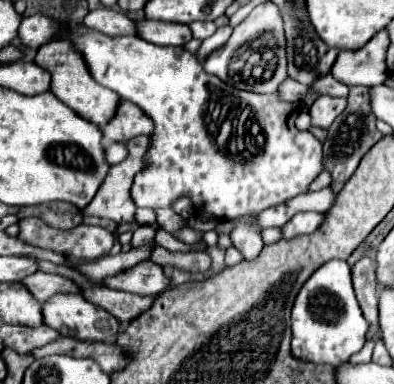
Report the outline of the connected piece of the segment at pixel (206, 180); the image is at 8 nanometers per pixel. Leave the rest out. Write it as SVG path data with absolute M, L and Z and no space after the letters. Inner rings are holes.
M68 23L66 29L68 33L64 39L68 39L86 59L94 81L116 91L122 99L132 101L154 121L148 167L136 175L130 191L132 201L138 207L170 207L180 195L190 195L194 211L210 213L220 221L228 221L246 213L262 213L268 207L306 193L308 185L320 175L322 143L312 133L296 129L294 119L300 109L298 103L284 103L276 93L256 95L238 91L214 75L208 75L196 57L182 47L160 47L134 35L110 37L86 29L84 23Z

